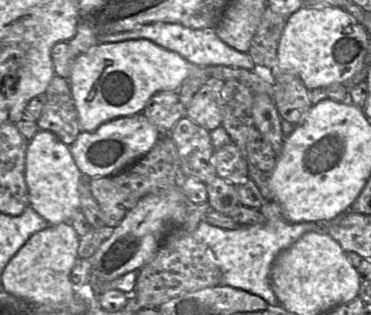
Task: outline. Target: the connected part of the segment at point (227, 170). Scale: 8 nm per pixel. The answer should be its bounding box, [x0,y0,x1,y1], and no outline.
[212,142,249,186]

